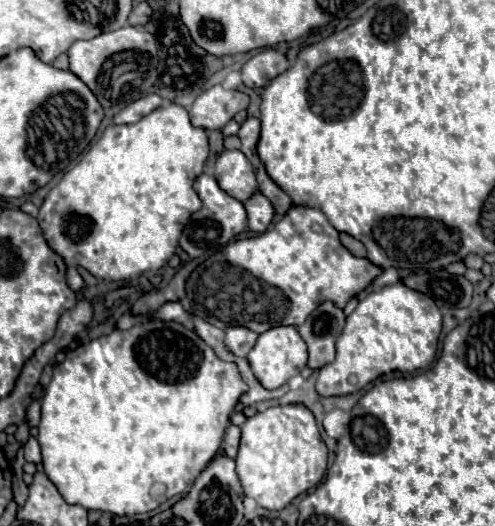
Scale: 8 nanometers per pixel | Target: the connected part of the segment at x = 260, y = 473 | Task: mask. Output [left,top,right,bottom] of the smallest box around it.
[236,405,328,509]

